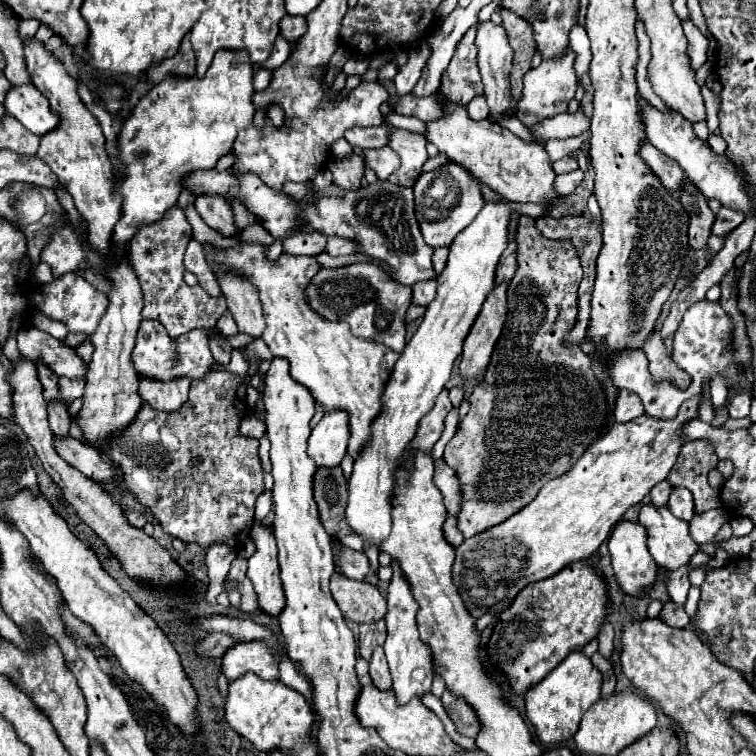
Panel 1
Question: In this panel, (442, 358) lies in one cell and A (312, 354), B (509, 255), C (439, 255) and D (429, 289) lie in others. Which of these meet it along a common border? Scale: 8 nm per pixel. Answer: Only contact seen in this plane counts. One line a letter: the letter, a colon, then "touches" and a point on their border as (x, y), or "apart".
A: touches (381, 407)
B: touches (498, 262)
C: touches (446, 261)
D: touches (435, 294)

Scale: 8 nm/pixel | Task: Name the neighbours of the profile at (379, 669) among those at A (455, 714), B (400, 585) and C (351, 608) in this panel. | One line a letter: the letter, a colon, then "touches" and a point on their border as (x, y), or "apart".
A: apart
B: touches (388, 667)
C: apart

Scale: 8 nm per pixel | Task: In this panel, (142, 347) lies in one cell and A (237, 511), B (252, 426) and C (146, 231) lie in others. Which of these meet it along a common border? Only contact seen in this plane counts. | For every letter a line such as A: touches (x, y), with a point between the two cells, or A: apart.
A: touches (204, 378)
B: apart
C: touches (160, 323)

